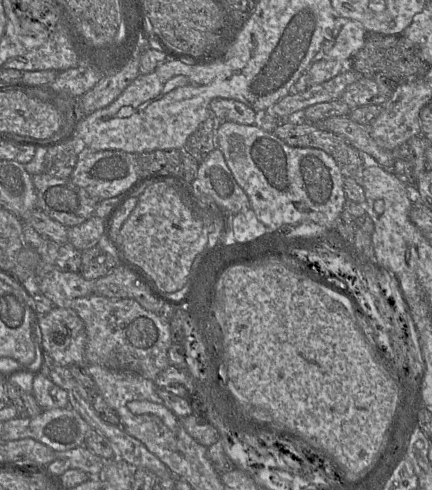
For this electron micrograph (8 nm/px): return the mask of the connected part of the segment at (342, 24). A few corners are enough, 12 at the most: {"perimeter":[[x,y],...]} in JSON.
{"perimeter":[[337,16],[320,56],[349,62],[364,45],[361,23]]}

